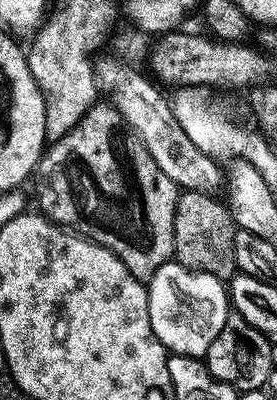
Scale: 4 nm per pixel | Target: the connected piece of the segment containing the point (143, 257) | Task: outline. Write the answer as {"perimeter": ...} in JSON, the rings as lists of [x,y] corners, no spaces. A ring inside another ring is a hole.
{"perimeter":[[[107,101],[97,102],[62,138],[53,142],[41,155],[34,172],[36,191],[40,194],[39,210],[53,223],[110,249],[130,269],[134,278],[151,279],[163,263],[174,255],[174,209],[178,188],[150,157],[146,145],[128,126],[122,113]]]}

